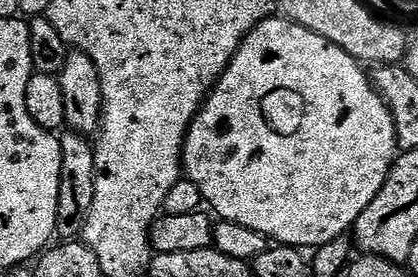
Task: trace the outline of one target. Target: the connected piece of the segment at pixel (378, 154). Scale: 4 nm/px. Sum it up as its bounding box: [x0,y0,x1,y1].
[181,16,399,248]

